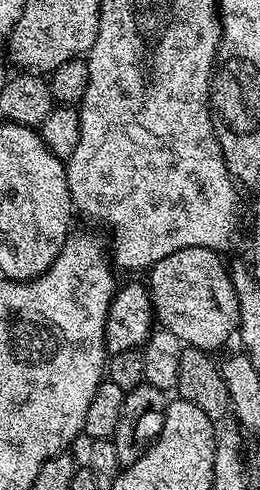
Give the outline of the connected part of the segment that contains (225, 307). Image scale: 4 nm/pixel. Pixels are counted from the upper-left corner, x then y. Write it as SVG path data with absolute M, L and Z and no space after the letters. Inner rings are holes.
M182 247L166 259L158 259L146 273L148 293L152 297L154 317L163 328L169 329L186 347L213 351L220 349L240 328L238 295L232 290L229 270L224 270L221 254L210 247Z

